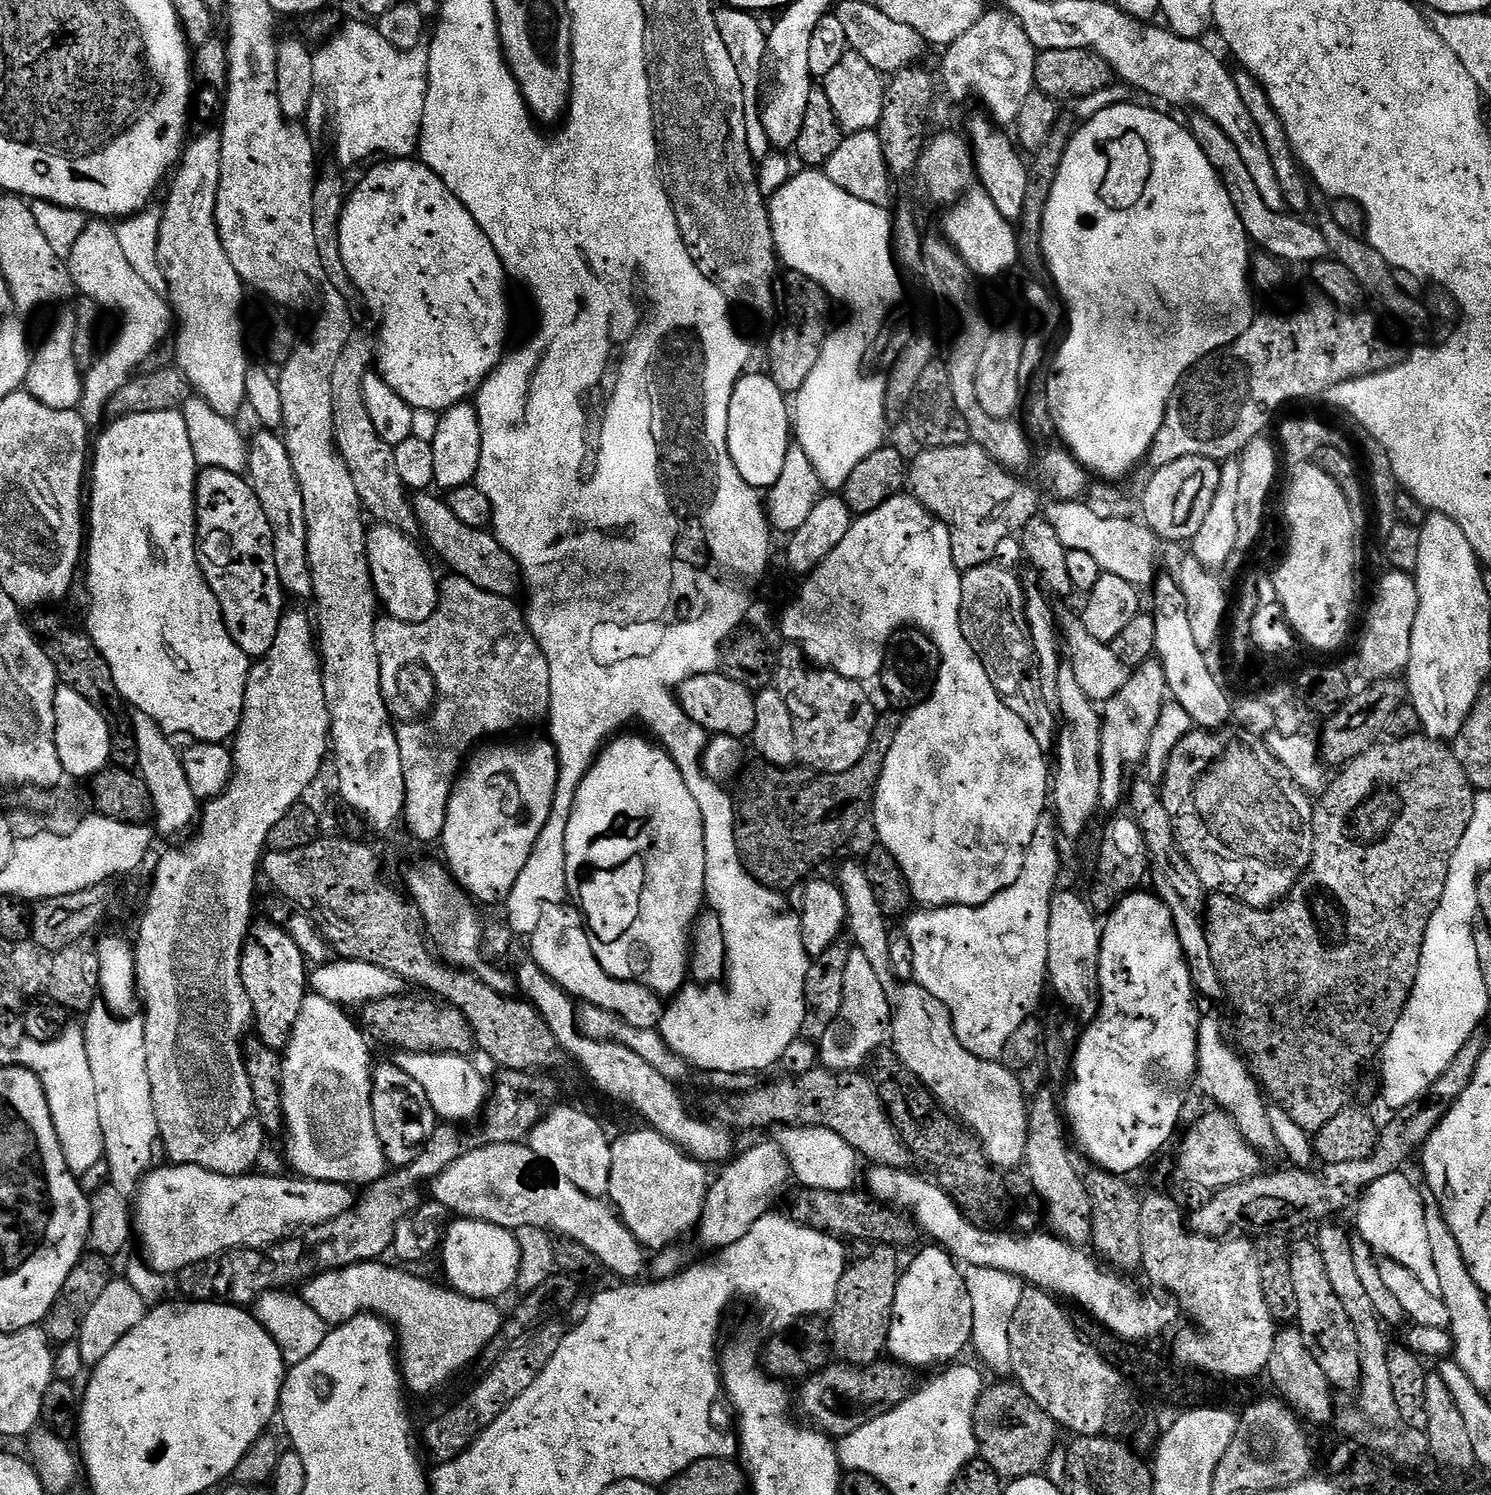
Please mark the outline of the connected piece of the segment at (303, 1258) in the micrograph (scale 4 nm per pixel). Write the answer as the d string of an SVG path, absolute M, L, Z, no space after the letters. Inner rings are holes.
M436 1126L432 1129L432 1135L427 1144L416 1153L415 1158L399 1169L397 1176L385 1174L375 1181L367 1189L364 1197L357 1199L352 1209L330 1222L326 1222L317 1228L307 1229L295 1236L287 1237L279 1244L273 1244L263 1250L259 1248L236 1248L233 1252L224 1252L220 1256L210 1260L203 1260L197 1264L186 1266L175 1277L176 1284L180 1287L181 1297L192 1302L223 1302L237 1306L251 1305L263 1292L275 1292L277 1290L292 1290L292 1287L303 1285L313 1280L322 1272L338 1272L342 1268L348 1268L352 1264L367 1264L381 1259L383 1252L390 1248L392 1234L396 1224L403 1216L408 1216L416 1211L422 1203L422 1197L416 1187L425 1180L431 1182L440 1172L446 1170L451 1163L463 1155L466 1151L464 1140L459 1136L457 1129L452 1126Z

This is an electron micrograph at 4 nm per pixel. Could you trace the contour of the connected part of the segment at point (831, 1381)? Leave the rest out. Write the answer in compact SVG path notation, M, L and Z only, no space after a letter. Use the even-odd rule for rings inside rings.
M832 1362L820 1372L808 1376L799 1385L800 1408L809 1420L805 1421L829 1438L843 1438L858 1430L867 1420L873 1420L907 1400L914 1388L913 1373L905 1365L884 1363L857 1366Z

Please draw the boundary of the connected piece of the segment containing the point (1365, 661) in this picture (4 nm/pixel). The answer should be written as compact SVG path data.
M1388 570L1376 584L1376 597L1364 620L1364 637L1360 640L1360 668L1373 681L1396 678L1407 669L1410 634L1416 613L1416 581L1407 571Z

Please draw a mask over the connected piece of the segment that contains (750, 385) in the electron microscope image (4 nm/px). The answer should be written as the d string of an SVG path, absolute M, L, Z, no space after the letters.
M745 374L732 384L732 395L726 401L727 408L728 429L724 432L724 440L728 443L728 456L732 459L731 471L744 479L745 485L753 490L775 489L781 483L780 471L783 470L784 459L788 456L788 448L784 445L784 426L786 430L785 393L780 391L780 385L772 381L771 375L751 376L751 374Z

